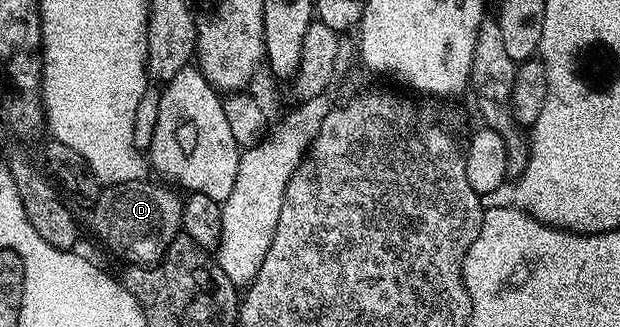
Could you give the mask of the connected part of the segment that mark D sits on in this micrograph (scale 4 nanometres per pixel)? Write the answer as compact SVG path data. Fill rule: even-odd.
M136 182L133 184L113 184L100 191L98 200L93 205L91 220L95 223L95 232L131 266L150 266L158 264L167 247L180 235L183 226L183 200L175 197L167 188L158 188L152 182Z

